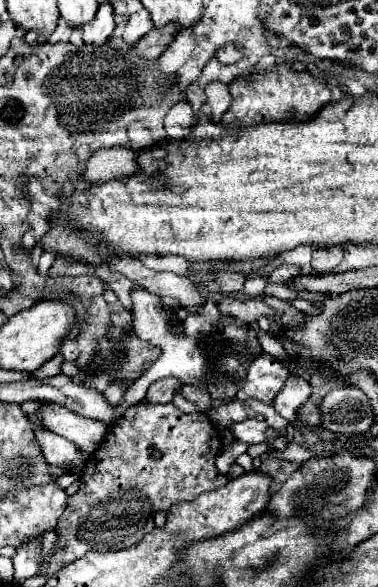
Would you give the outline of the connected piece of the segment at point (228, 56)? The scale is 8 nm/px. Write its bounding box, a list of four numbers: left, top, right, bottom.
[216,44,244,64]

